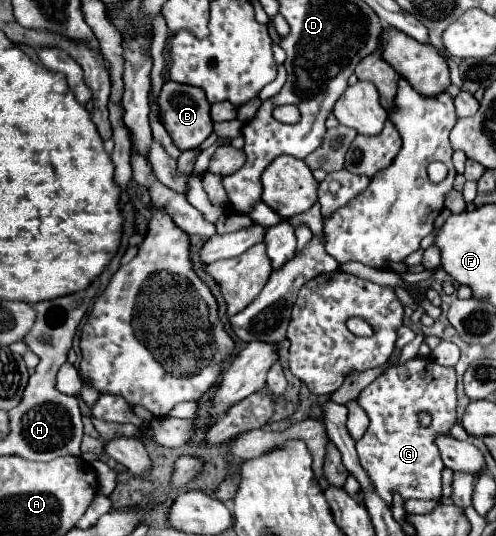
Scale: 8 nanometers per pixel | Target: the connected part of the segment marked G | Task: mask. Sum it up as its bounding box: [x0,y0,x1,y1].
[356,357,456,507]

